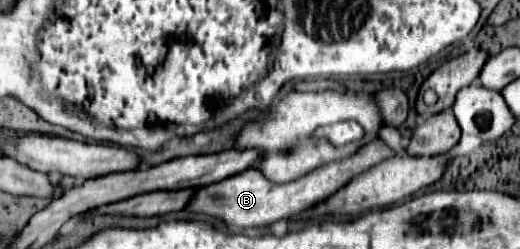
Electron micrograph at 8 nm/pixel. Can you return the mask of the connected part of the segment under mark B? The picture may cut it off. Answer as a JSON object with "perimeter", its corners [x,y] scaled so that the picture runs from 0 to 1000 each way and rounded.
{"perimeter":[[[717,558],[713,574],[698,582],[694,606],[679,614],[675,631],[663,631],[656,647],[625,655],[590,703],[563,719],[556,735],[529,735],[517,727],[502,687],[467,687],[463,703],[448,703],[440,719],[429,719],[421,735],[383,751],[379,783],[371,783],[371,815],[363,815],[363,847],[394,855],[410,871],[425,871],[444,928],[467,928],[467,920],[494,920],[494,912],[517,912],[537,880],[560,880],[590,847],[594,831],[633,799],[640,775],[648,775],[656,751],[663,751],[671,727],[679,727],[687,703],[710,687],[713,671],[729,663],[733,647],[760,631],[763,614],[737,566]]]}

